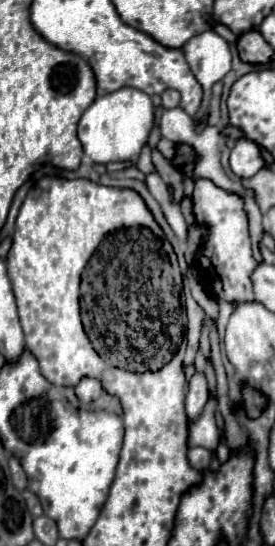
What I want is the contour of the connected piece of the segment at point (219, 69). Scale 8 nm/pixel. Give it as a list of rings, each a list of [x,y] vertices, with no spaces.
[[[209,29],[189,39],[183,47],[183,53],[193,75],[209,97],[213,83],[221,81],[231,69],[231,51],[227,41]]]

